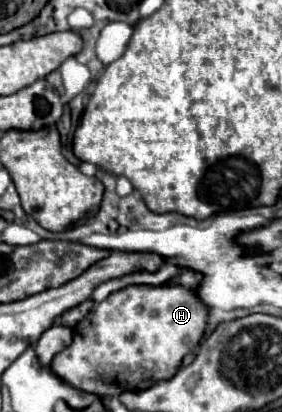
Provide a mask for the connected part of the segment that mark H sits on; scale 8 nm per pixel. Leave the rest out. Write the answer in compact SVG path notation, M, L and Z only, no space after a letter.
M185 268L181 272L181 284L161 288L129 286L113 292L107 300L95 304L73 328L73 344L53 358L53 372L69 386L101 396L119 396L123 390L143 390L159 380L171 378L183 356L199 344L205 332L207 308L193 292L199 280L201 274Z

